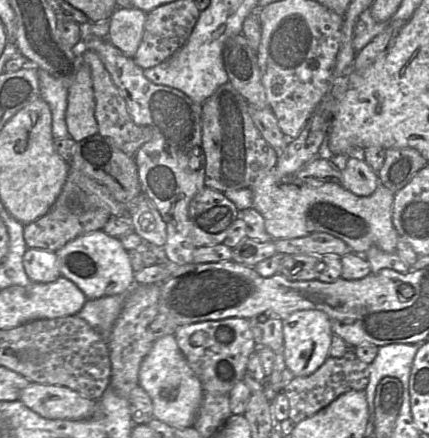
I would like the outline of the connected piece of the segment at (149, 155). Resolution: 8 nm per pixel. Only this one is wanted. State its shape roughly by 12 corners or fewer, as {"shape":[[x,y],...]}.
{"shape":[[86,37],[152,139],[134,156],[166,224],[193,262],[189,204],[205,186],[202,106],[149,81],[106,38]]}

